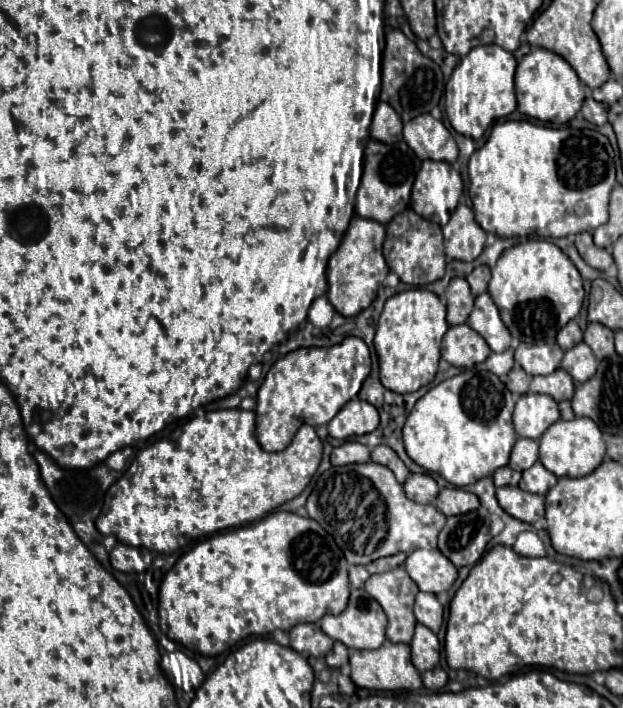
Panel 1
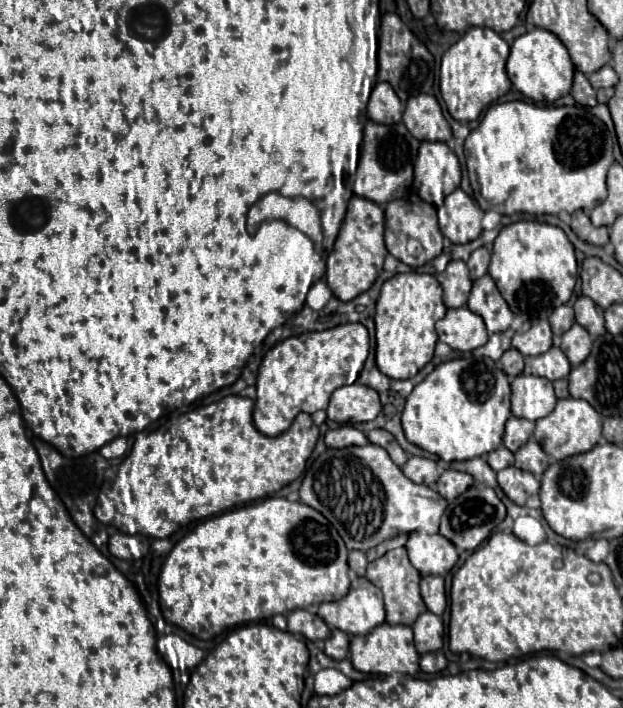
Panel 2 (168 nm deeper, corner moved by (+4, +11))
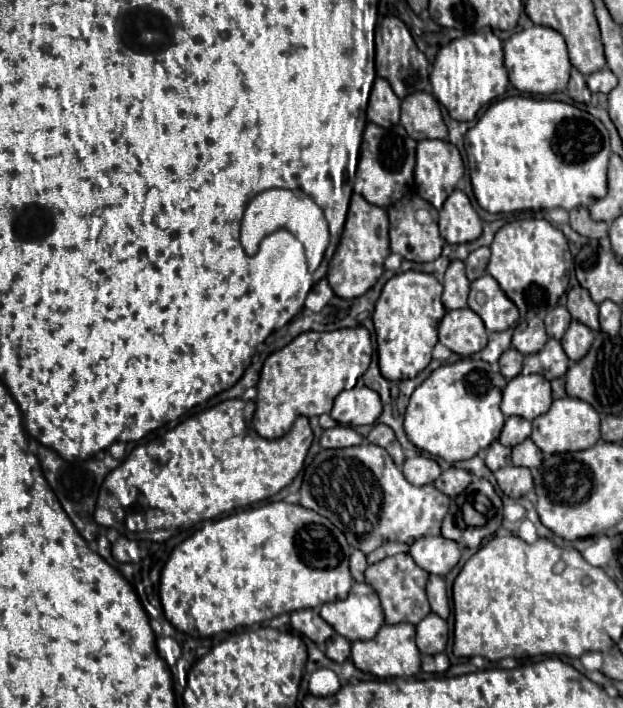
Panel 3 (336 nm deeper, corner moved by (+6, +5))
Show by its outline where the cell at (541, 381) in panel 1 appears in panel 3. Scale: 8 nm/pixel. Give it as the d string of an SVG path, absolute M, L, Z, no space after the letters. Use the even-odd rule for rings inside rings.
M549 338L543 350L539 350L537 354L525 356L523 362L523 374L541 374L547 380L563 376L567 368L569 368L569 358L561 342L555 338Z

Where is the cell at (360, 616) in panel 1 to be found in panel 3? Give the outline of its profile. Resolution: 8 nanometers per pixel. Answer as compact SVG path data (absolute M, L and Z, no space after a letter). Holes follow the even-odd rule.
M353 584L345 600L327 602L321 606L321 616L333 630L347 640L369 640L377 634L383 622L383 608L377 592L369 584Z

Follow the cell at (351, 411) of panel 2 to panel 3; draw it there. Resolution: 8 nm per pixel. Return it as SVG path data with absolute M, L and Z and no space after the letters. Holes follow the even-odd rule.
M355 386L351 390L343 390L335 398L331 418L345 426L375 424L381 410L381 398L375 390L369 390L367 386Z

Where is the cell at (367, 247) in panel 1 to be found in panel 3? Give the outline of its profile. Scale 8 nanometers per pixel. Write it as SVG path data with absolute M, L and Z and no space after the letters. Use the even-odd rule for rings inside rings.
M353 194L341 242L335 250L331 264L329 264L327 280L333 288L333 292L339 298L363 296L383 274L383 262L389 254L391 254L391 250L389 250L389 218L387 218L385 208L373 206L373 204L365 202L365 198L361 198L359 194Z

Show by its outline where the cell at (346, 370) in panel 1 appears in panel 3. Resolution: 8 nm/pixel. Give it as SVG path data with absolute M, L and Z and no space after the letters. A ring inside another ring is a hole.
M341 328L333 332L303 332L285 348L273 352L261 370L257 384L257 410L253 426L263 438L285 436L297 416L329 414L339 392L353 388L371 362L373 346L367 328Z

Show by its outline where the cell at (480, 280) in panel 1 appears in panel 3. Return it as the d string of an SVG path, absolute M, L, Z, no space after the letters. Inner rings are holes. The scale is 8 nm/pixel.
M483 246L483 248L477 248L473 250L467 260L465 260L465 268L467 268L467 278L469 280L477 280L485 274L487 270L487 264L489 264L489 248Z

